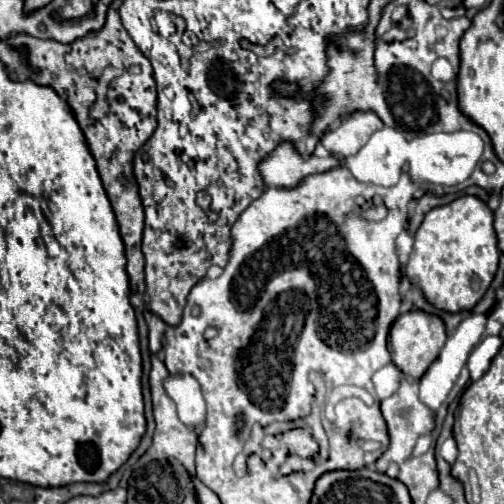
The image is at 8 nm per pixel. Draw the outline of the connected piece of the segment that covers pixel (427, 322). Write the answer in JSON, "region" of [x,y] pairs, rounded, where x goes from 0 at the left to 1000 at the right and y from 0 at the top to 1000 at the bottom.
{"region":[[[812,615],[804,623],[796,623],[780,647],[776,647],[776,659],[772,659],[772,698],[776,698],[776,710],[780,710],[780,722],[819,746],[819,750],[835,750],[851,722],[871,706],[879,683],[887,675],[887,663],[883,663],[883,643],[867,631],[867,627],[851,627],[851,623],[839,623],[839,619],[823,619],[823,615]]]}

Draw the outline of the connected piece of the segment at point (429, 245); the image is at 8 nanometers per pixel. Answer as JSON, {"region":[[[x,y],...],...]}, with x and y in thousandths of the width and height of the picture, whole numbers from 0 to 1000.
{"region":[[[915,389],[887,409],[847,421],[823,460],[819,500],[804,544],[827,560],[839,591],[867,615],[919,619],[938,615],[966,579],[990,520],[986,468],[978,452],[978,421],[942,389]]]}

